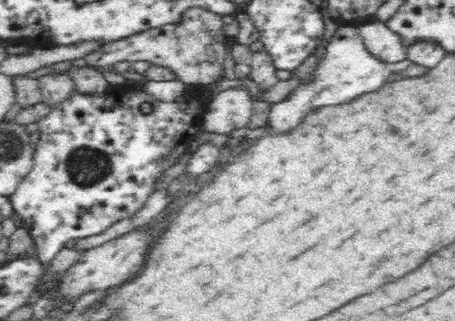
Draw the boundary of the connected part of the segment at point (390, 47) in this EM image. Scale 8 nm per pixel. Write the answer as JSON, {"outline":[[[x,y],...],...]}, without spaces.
{"outline":[[[371,19],[366,24],[358,25],[364,37],[364,45],[376,57],[386,62],[400,62],[407,58],[407,46],[404,38],[392,27],[386,25],[386,20]]]}

